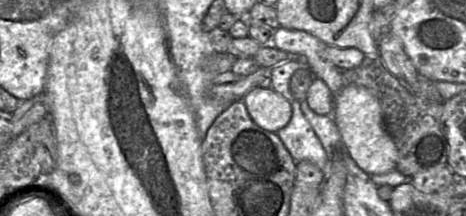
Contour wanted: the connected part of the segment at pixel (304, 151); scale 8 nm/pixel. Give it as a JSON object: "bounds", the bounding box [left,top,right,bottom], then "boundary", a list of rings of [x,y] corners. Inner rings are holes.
{"bounds":[276,102,329,170],"boundary":[[[292,102],[289,123],[276,132],[295,162],[310,161],[324,170],[329,159],[319,138],[301,110],[301,102]]]}

